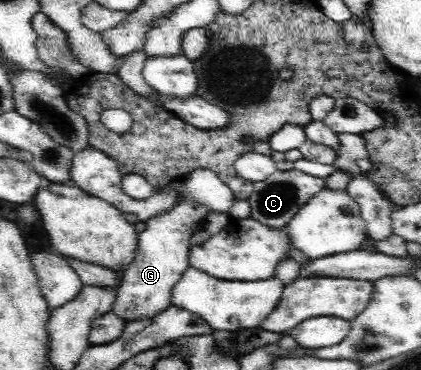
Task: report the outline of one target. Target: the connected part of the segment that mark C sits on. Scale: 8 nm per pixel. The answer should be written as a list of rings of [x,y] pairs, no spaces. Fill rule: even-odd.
[[[297,169],[290,171],[276,170],[267,179],[253,183],[254,190],[249,196],[251,205],[250,217],[257,219],[268,227],[283,228],[287,223],[291,223],[294,215],[300,210],[302,205],[313,195],[319,193],[325,187],[325,180],[313,175],[307,175]]]

